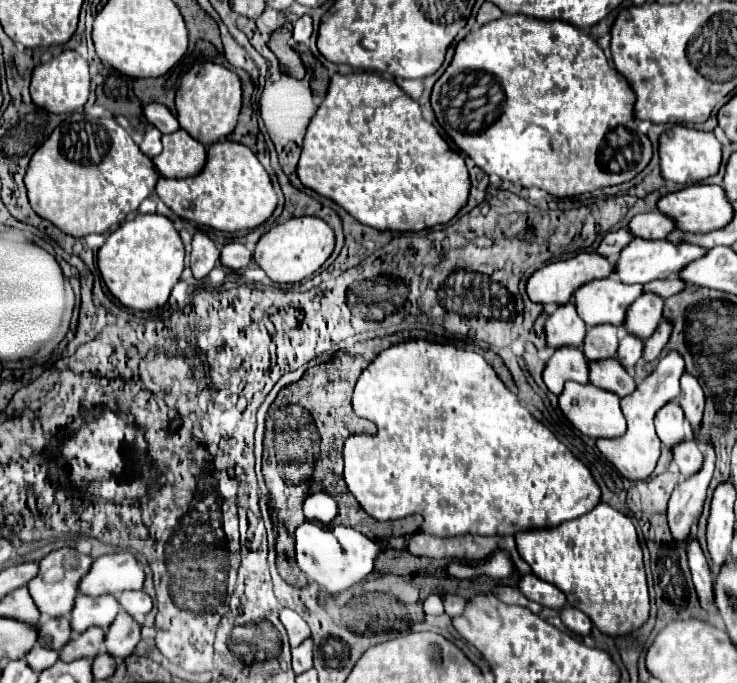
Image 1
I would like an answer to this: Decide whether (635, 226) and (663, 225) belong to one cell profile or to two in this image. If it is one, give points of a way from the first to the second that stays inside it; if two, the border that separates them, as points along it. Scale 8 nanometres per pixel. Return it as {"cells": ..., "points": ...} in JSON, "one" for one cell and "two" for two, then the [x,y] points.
{"cells":"one","points":[[649,224]]}

